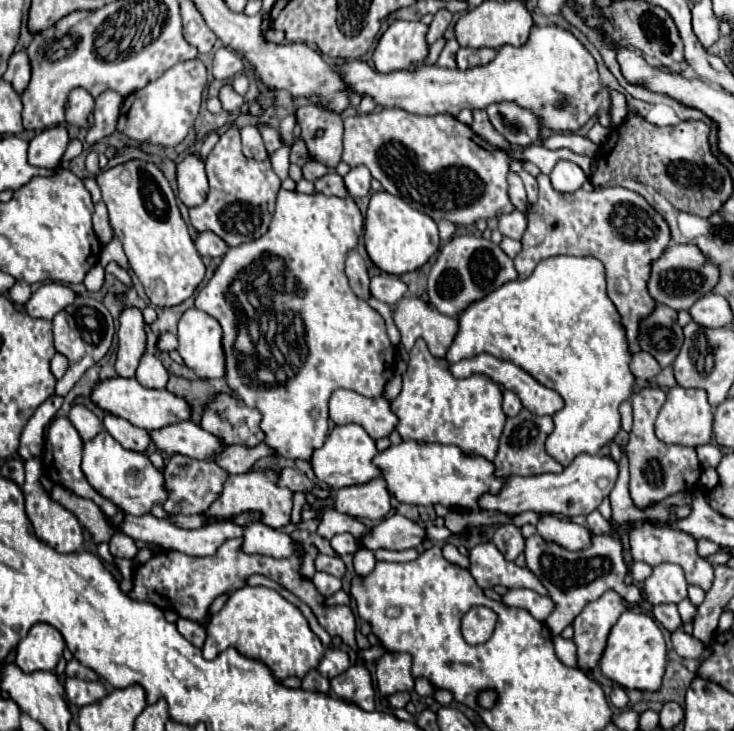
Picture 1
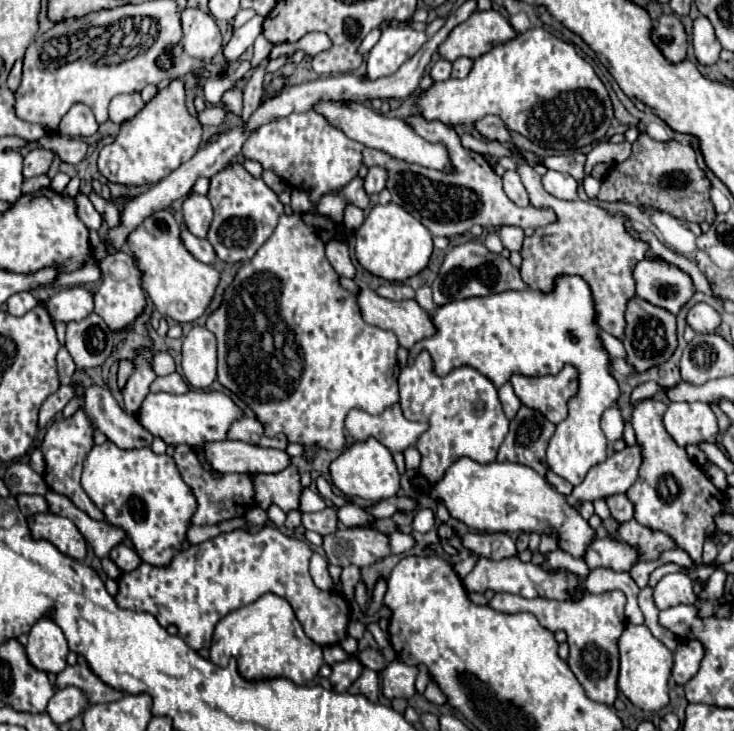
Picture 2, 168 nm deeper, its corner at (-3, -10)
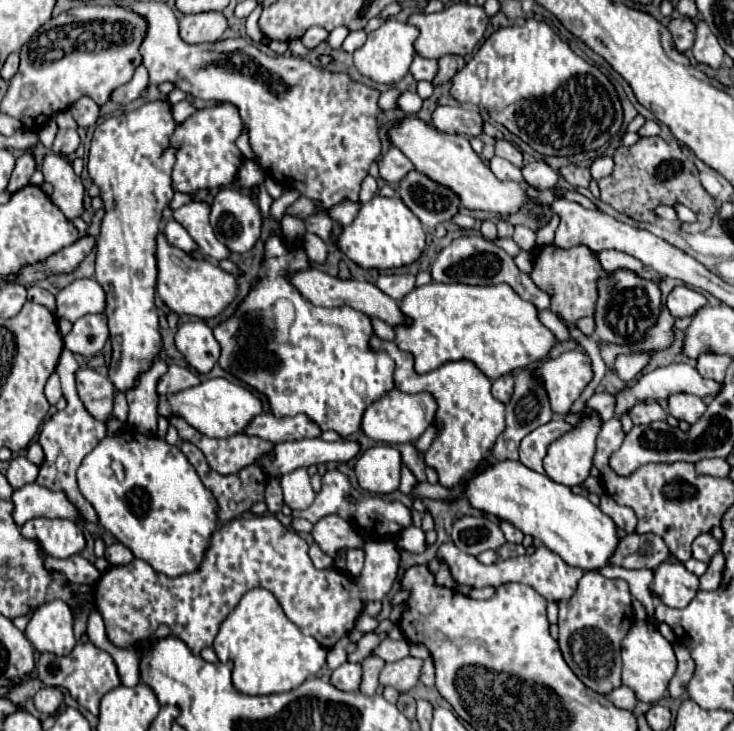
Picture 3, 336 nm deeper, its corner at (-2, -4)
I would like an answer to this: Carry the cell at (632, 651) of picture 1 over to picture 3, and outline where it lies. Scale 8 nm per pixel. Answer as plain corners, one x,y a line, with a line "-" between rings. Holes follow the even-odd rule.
648,620
634,622
628,630
626,638
622,640
622,684
628,686
640,702
656,704
664,698
670,678
676,670
676,656
672,650
672,644
656,630
656,626

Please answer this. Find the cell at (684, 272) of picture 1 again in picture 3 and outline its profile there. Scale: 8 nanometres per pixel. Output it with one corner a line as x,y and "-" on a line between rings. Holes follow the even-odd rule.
602,250
602,252
598,252
598,260
600,260
600,264
604,266
606,272
630,270
630,272
638,274
644,280
650,280
650,282
656,282
656,284
662,282
662,278
656,272
646,268
640,260
632,258
630,254
624,254
624,252
618,252
618,250

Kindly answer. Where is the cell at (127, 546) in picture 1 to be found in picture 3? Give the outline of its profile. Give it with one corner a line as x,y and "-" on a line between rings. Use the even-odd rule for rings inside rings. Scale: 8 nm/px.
114,542
112,546
106,548
106,560
112,564
112,566
118,566
118,564
128,564
130,560
134,558
134,554
120,542

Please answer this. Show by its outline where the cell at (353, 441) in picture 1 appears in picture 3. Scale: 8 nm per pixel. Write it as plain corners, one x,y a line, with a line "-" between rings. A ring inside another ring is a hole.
372,446
356,458
356,480
366,492
390,494
400,484
400,464
400,452
394,446

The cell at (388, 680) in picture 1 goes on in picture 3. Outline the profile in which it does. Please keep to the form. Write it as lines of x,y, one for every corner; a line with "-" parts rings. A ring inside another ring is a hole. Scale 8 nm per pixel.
402,658
398,662
386,664
380,672
380,684
382,686
392,686
398,692
408,692
410,688
416,686
418,674
422,670
422,660
418,658

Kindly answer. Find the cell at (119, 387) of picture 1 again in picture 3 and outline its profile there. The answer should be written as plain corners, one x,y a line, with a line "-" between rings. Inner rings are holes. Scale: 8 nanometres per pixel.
226,378
204,380
194,388
176,394
158,394
158,414
164,418
182,418
192,428
208,438
228,438
244,430
244,426
262,412
262,402
246,388
232,384

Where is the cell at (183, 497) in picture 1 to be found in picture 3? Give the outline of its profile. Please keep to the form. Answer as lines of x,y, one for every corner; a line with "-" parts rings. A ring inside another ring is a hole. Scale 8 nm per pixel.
182,442
180,444
180,450
184,452
184,456
188,458
188,462
192,464
192,468
198,472
202,484
214,494
216,498
216,504
218,504
218,520
224,524
224,522
230,522
234,518
240,518
244,512
248,512
248,508
256,502
260,502
264,498
264,490
266,490
266,484
268,484
268,476
262,472
262,468
258,464
252,464
252,466
246,466
244,470
236,472
236,474
228,474
228,476
222,476
222,474
216,474
214,470
210,470
210,466
206,464
206,458
204,454
190,442

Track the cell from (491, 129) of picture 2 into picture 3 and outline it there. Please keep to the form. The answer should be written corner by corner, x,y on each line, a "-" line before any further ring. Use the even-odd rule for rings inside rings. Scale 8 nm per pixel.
438,106
432,114
432,126
448,134
464,136
480,136
484,132
480,112
466,110
464,106

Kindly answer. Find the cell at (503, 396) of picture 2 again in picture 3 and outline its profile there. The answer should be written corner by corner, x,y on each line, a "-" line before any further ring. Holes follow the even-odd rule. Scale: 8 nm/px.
512,374
500,376
498,380
492,382
492,396
498,398
502,404
506,404
510,400
512,390
514,390
514,376

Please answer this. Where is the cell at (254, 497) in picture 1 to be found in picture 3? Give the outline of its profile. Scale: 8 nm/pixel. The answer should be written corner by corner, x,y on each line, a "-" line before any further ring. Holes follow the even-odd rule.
304,468
292,470
280,478
284,492
284,504
292,510
304,510
314,502
314,490
310,486
310,476

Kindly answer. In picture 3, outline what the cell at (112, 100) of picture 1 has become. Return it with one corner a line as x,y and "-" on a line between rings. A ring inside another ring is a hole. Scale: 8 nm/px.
74,128
68,130
58,130
56,140
52,144
52,152
58,156
70,156
76,152
76,148
80,146
80,136

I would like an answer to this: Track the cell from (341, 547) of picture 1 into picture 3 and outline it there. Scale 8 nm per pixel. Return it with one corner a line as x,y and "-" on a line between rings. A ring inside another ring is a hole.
324,516
322,520
318,520
314,524
312,536
314,536
316,544
322,548
322,552
332,558
336,558
348,550
364,548
364,542
366,542
364,536
360,534
360,530
356,530
356,526
352,526
352,522
348,522
346,518
340,518
340,516

